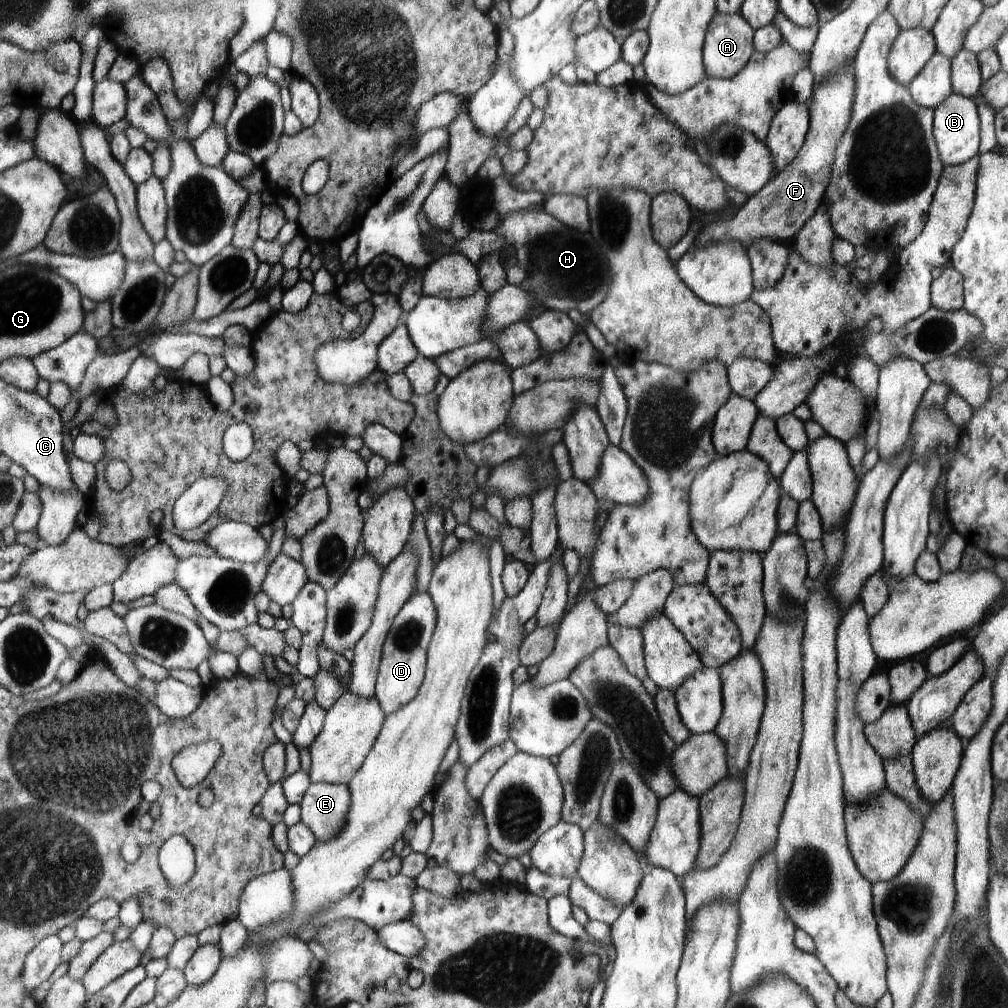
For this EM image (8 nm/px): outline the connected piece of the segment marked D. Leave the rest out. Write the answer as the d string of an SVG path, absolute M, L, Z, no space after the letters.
M426 591L414 593L395 616L383 644L383 656L375 684L375 697L386 715L407 705L418 694L419 686L426 676L427 650L437 624L438 610L433 598Z

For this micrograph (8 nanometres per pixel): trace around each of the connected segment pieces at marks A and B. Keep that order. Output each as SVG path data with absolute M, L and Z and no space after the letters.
M717 12L707 30L706 42L703 48L703 65L705 66L706 76L721 79L729 79L738 76L752 54L752 34L754 30L743 15L731 14L723 15Z
M953 92L942 104L934 110L934 135L938 144L939 157L945 166L963 165L972 157L978 155L980 148L980 136L978 136L978 113L976 104L970 97L964 97Z

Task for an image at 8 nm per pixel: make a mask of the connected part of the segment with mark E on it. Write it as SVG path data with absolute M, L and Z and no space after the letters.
M310 783L300 802L301 821L311 828L318 841L337 837L350 808L350 791L345 784Z

